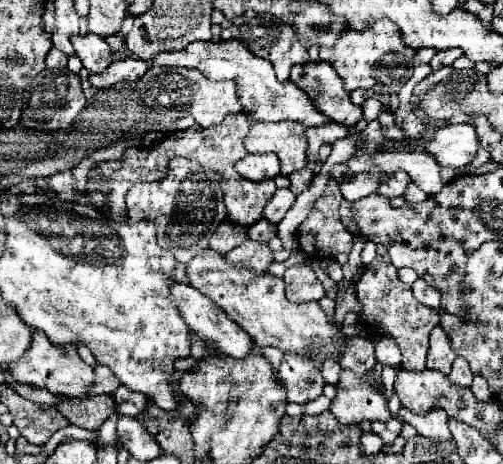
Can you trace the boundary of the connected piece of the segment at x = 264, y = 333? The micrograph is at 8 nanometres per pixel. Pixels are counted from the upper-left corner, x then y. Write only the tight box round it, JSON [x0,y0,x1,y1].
[186,248,346,358]

